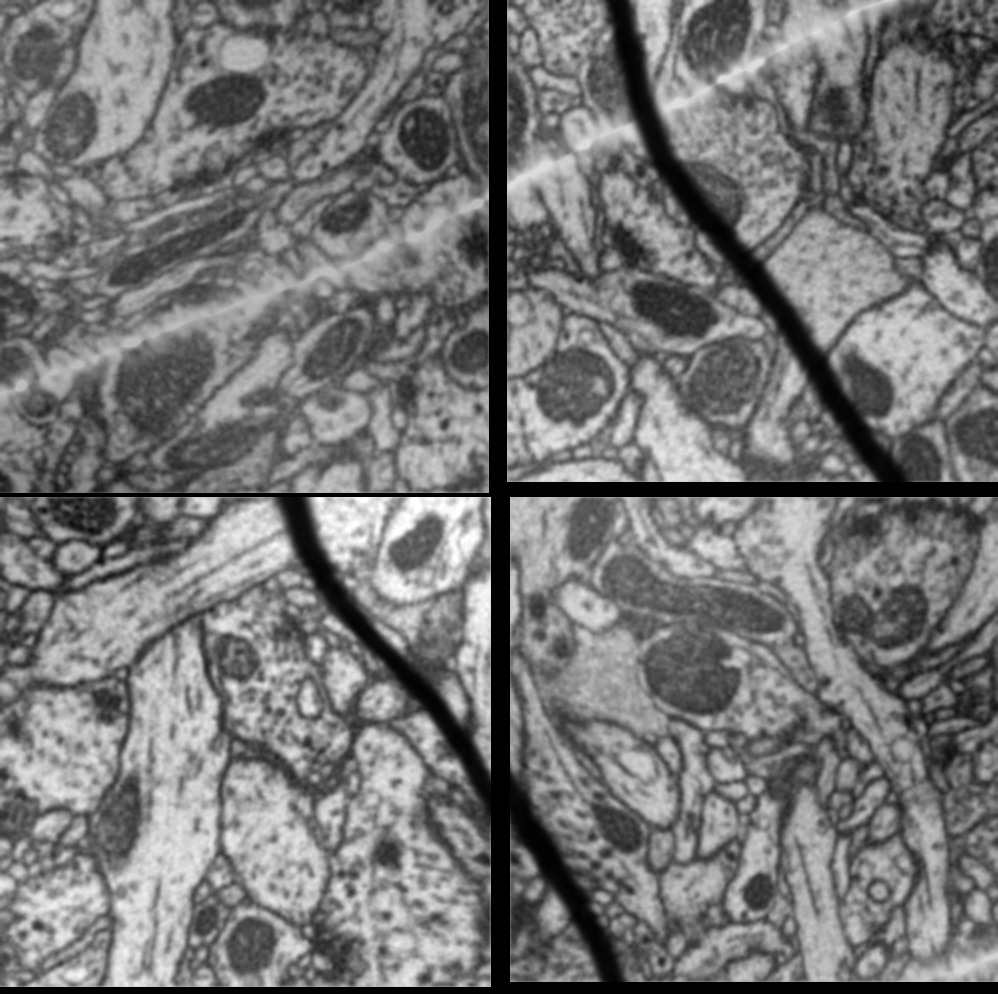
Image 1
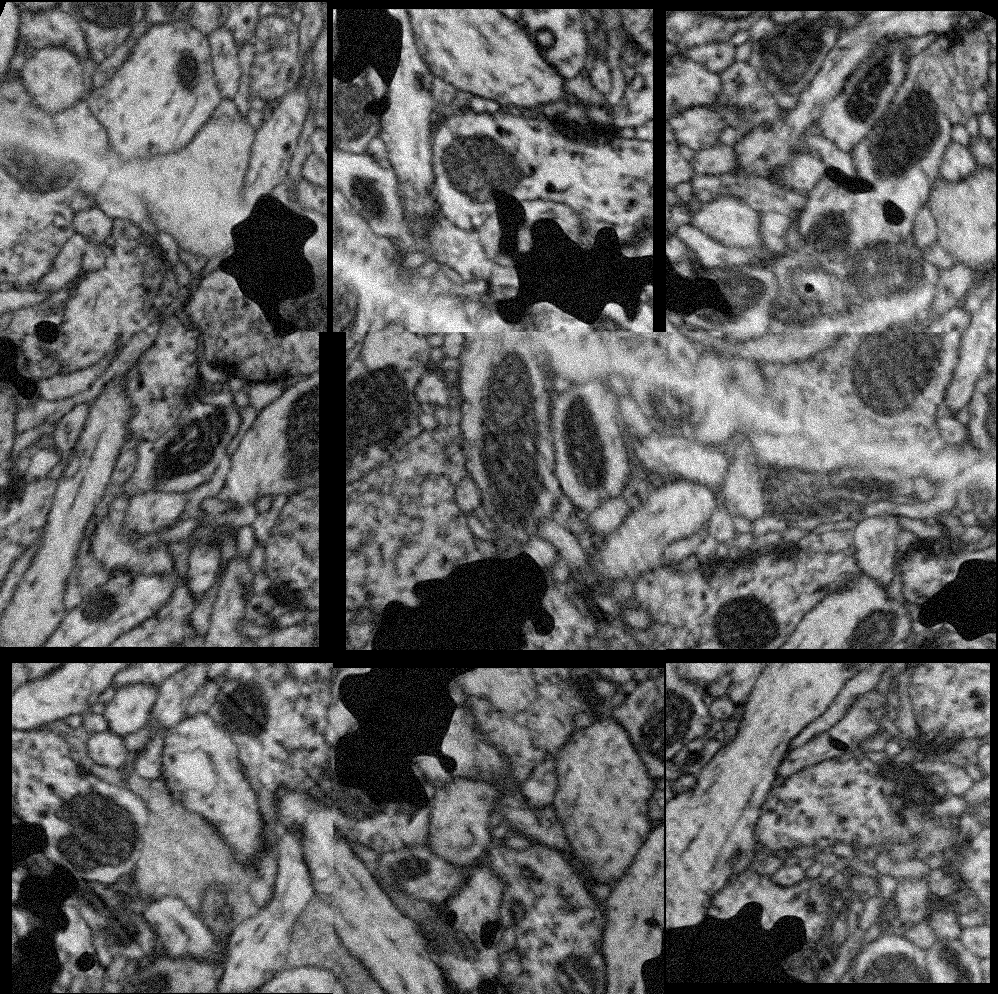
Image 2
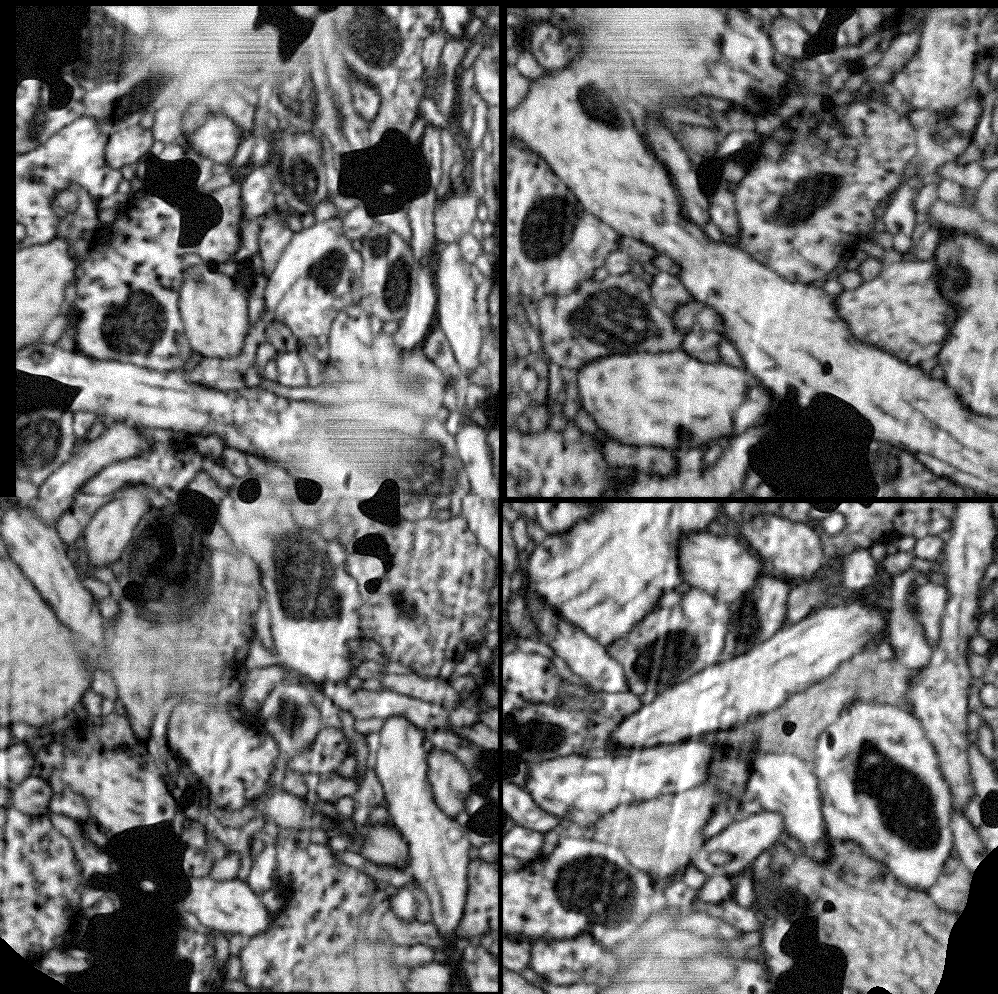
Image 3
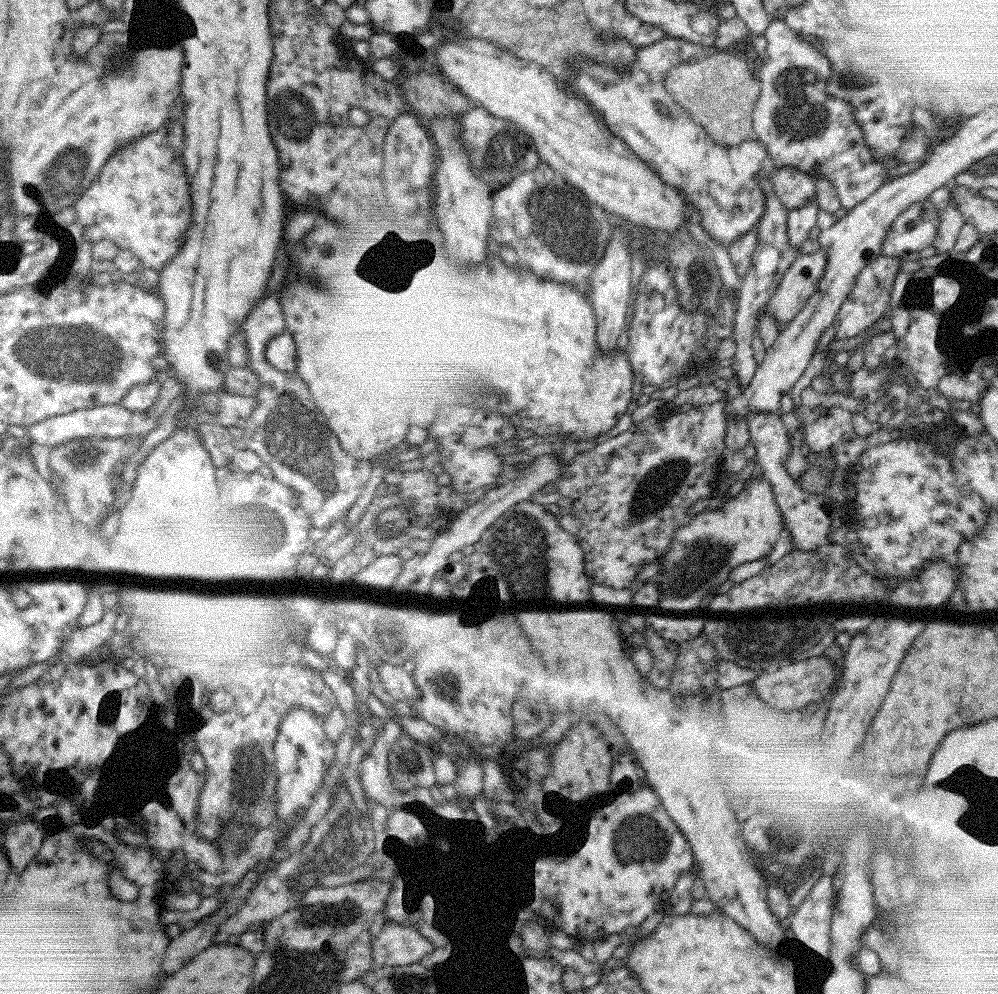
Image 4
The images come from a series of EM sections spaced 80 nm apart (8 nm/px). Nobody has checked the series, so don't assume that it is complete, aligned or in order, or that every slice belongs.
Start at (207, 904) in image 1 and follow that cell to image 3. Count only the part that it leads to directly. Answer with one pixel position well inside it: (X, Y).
(667, 292)

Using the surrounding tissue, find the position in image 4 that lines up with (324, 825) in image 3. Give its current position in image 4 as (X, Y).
(884, 361)

